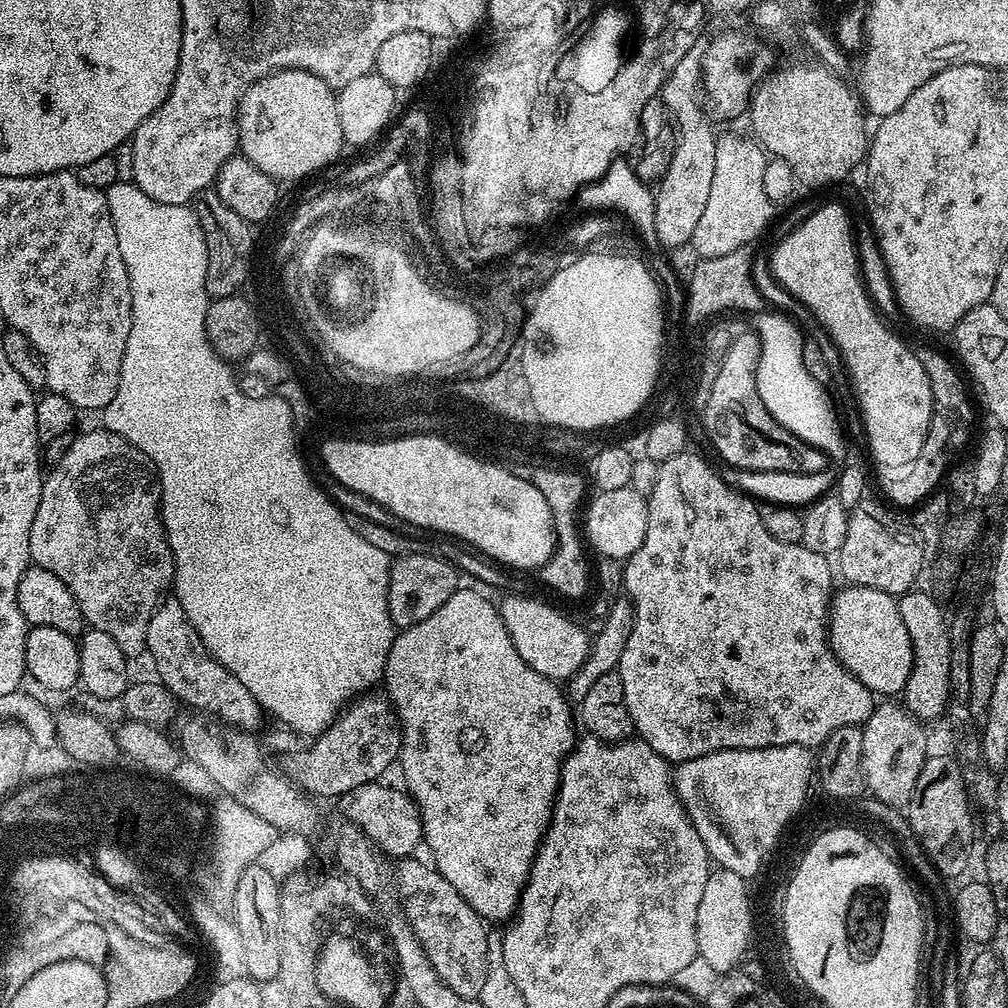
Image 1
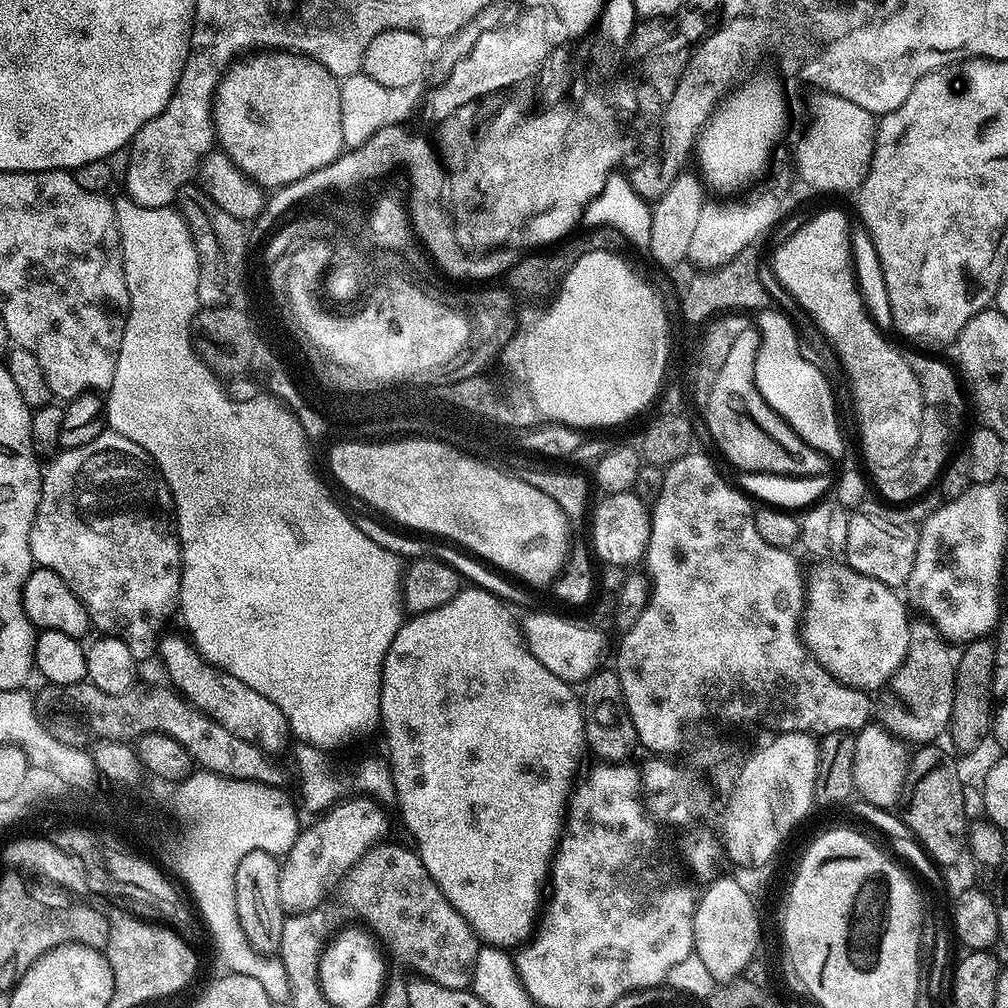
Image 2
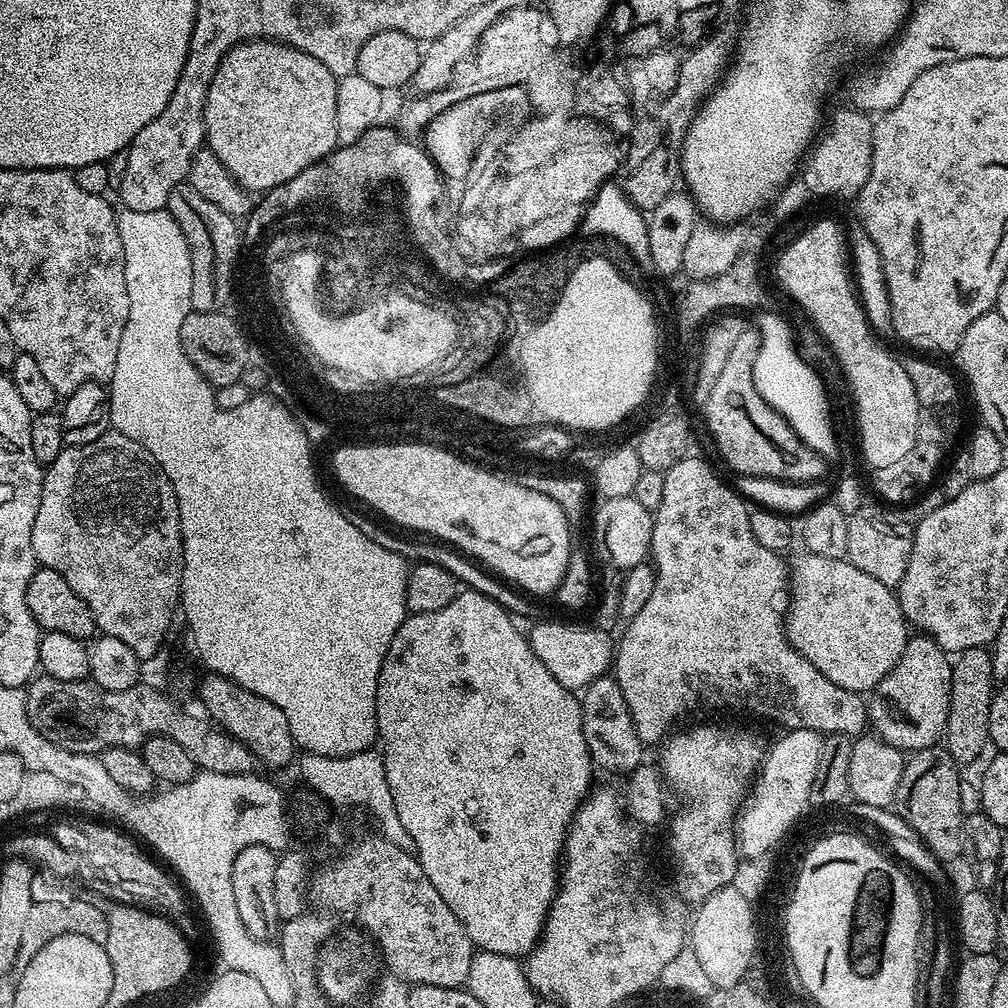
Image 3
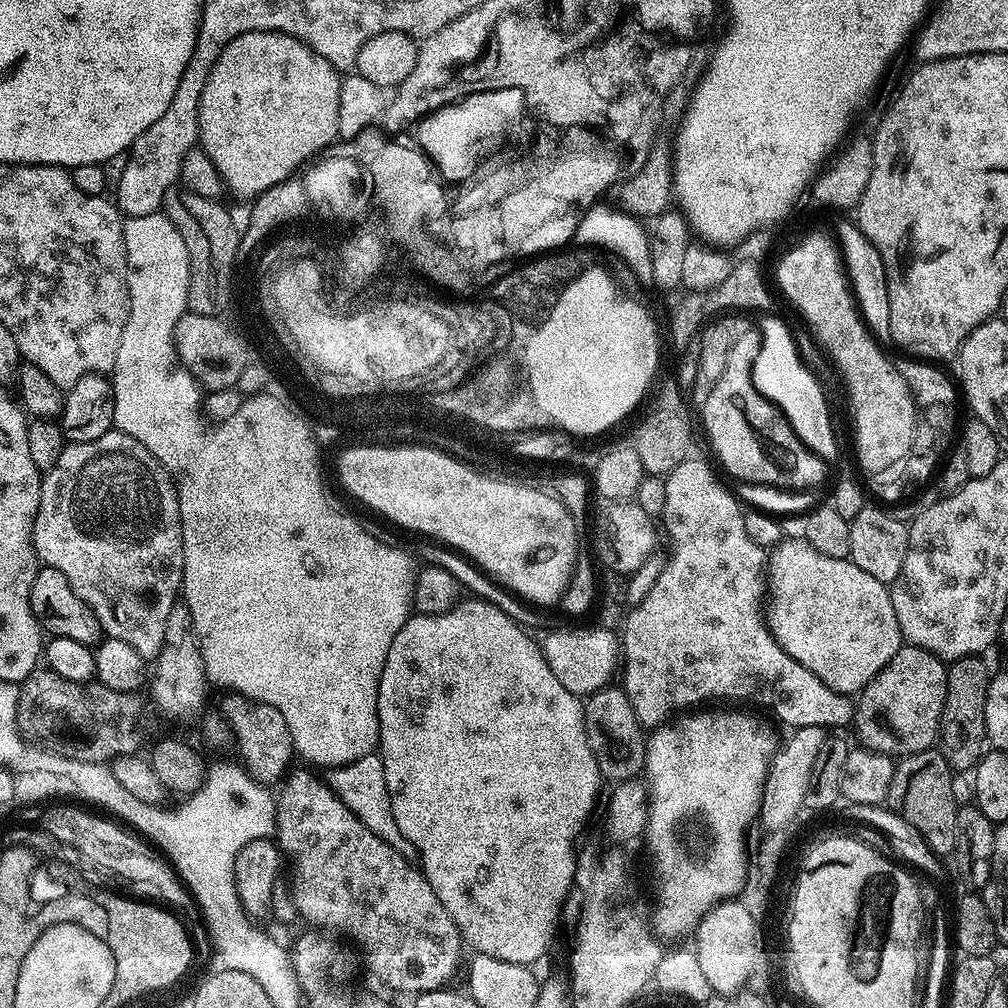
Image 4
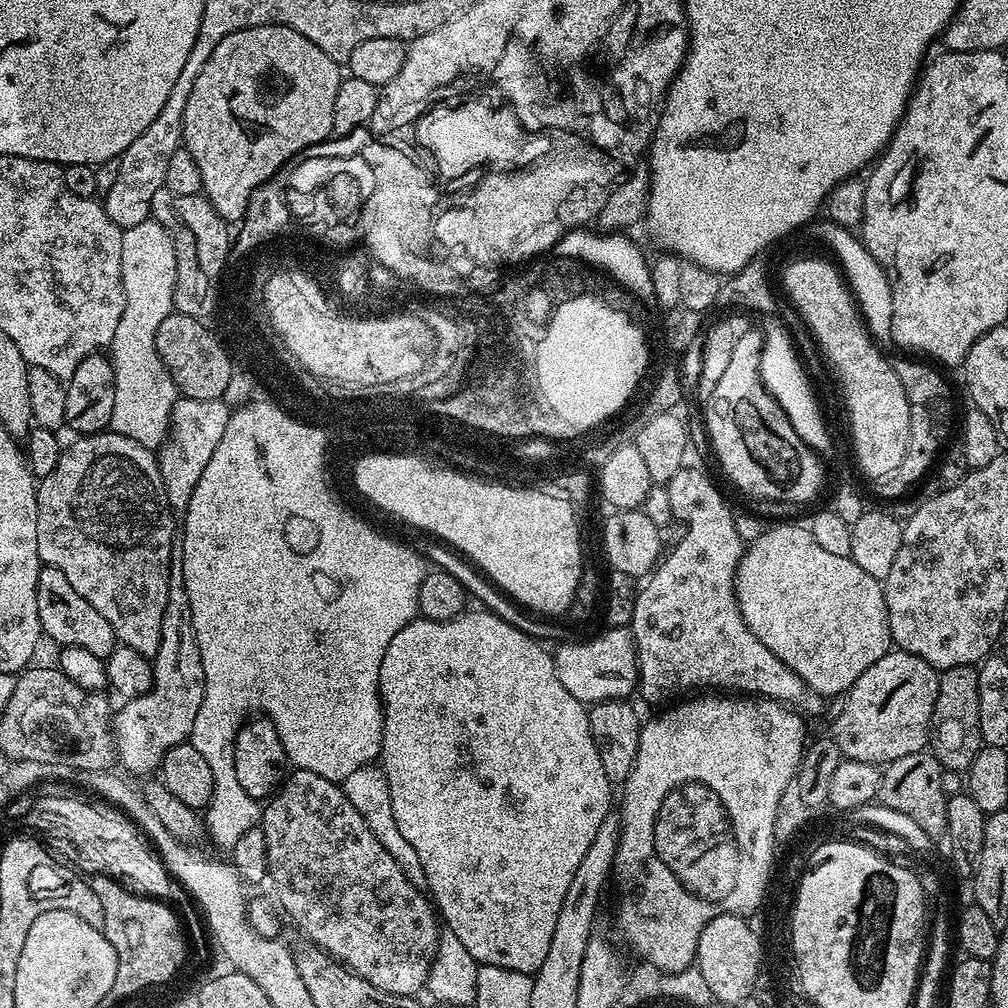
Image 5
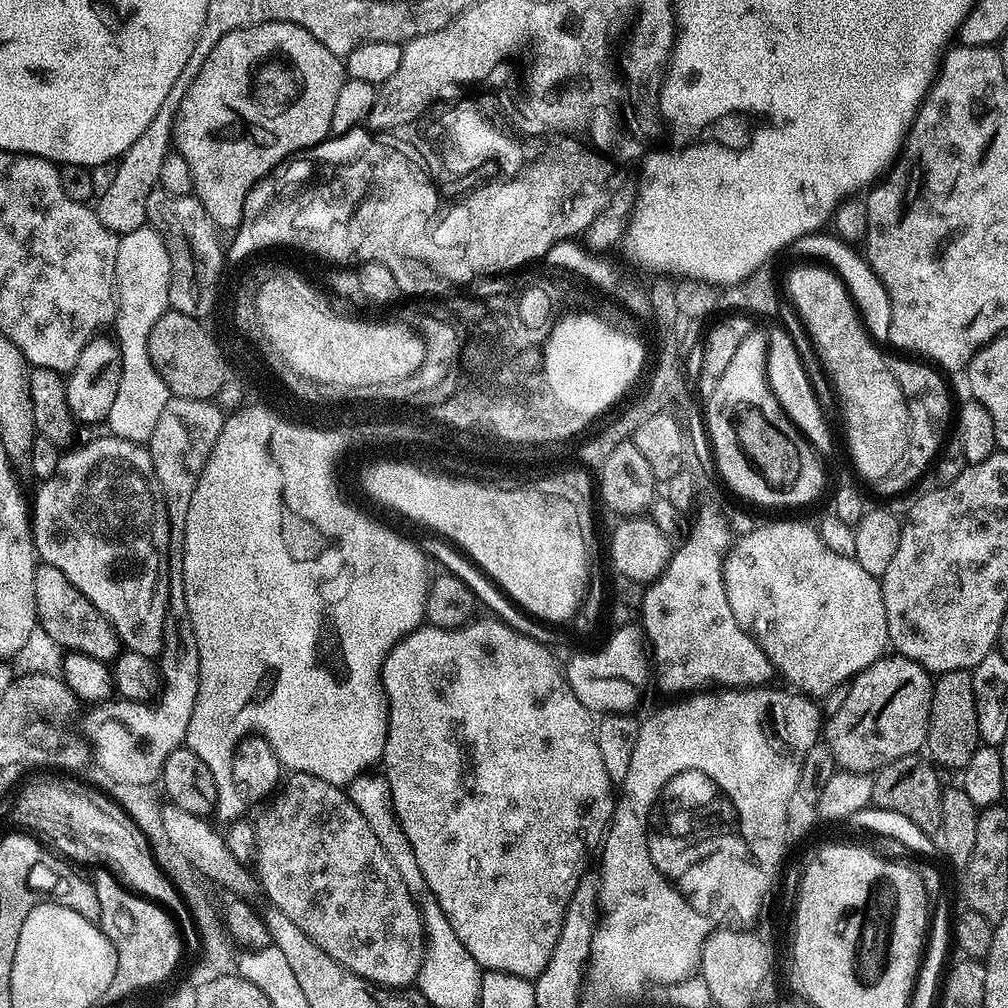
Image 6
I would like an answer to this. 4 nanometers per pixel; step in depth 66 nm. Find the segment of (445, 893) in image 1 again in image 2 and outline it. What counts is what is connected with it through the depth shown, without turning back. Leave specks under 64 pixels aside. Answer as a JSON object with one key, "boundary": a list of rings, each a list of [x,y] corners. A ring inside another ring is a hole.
{"boundary":[[[381,842],[376,844],[363,857],[354,869],[356,889],[352,896],[360,903],[359,919],[385,945],[397,948],[410,963],[414,964],[421,977],[438,982],[447,988],[467,989],[472,982],[472,975],[476,970],[476,959],[482,947],[481,941],[466,920],[450,904],[446,894],[430,878],[426,866],[420,861],[419,855],[411,847],[403,848],[400,844]]]}

